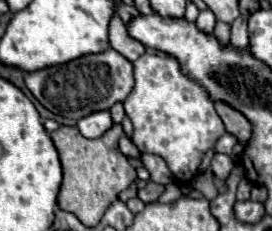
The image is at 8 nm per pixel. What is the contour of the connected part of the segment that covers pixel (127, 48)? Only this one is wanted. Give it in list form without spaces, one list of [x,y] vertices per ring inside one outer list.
[[[114,17],[110,21],[110,47],[124,55],[128,61],[136,61],[144,53],[144,45],[128,35],[120,17]]]

